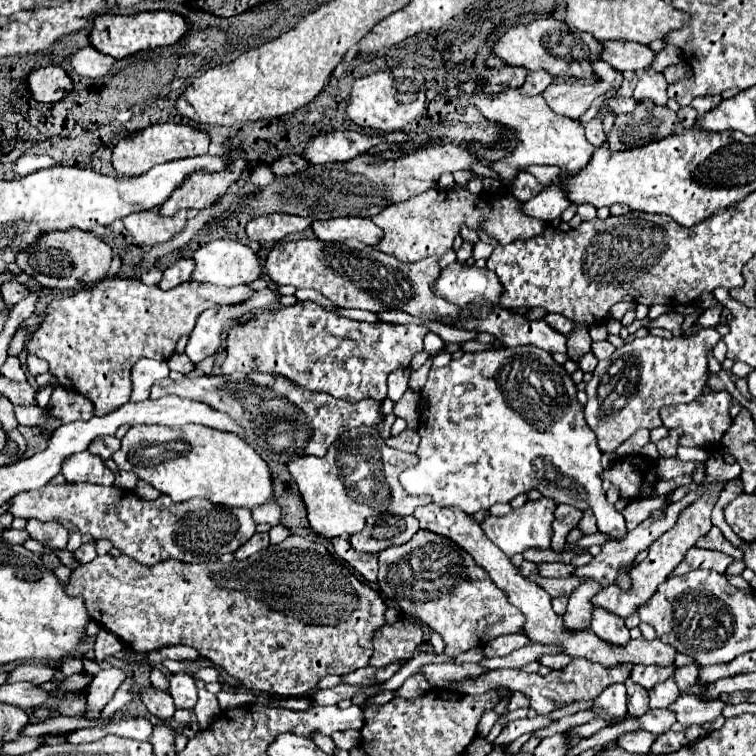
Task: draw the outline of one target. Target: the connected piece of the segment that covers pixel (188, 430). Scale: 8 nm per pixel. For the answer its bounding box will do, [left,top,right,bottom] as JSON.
[111,424,273,508]

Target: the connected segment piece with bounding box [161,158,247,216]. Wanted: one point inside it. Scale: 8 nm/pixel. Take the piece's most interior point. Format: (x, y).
(200, 189)

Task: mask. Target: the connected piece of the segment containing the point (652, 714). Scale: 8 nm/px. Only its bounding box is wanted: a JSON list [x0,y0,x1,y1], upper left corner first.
[637,708,675,736]

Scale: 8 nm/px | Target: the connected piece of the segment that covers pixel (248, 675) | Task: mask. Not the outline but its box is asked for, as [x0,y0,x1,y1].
[65,536,385,698]

